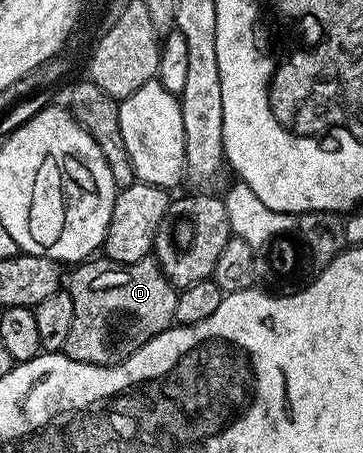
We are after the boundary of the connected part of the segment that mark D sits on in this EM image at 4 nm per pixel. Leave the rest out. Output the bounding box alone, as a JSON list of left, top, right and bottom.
[63,255,178,365]

